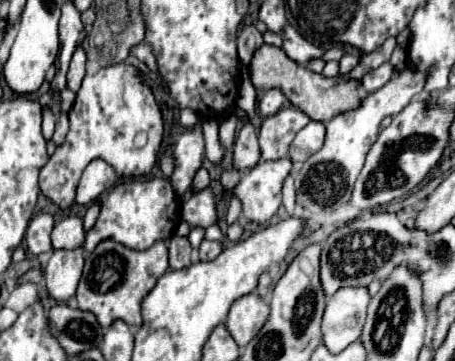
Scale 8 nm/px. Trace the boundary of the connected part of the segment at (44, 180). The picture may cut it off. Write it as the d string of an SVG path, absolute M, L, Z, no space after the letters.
M127 63L103 67L95 75L83 79L77 99L69 111L69 133L65 141L55 149L49 161L39 171L39 187L45 197L57 203L61 209L75 205L75 189L83 175L83 169L95 161L107 161L119 181L131 177L149 175L159 161L163 143L163 117L161 109L143 81L143 73Z

